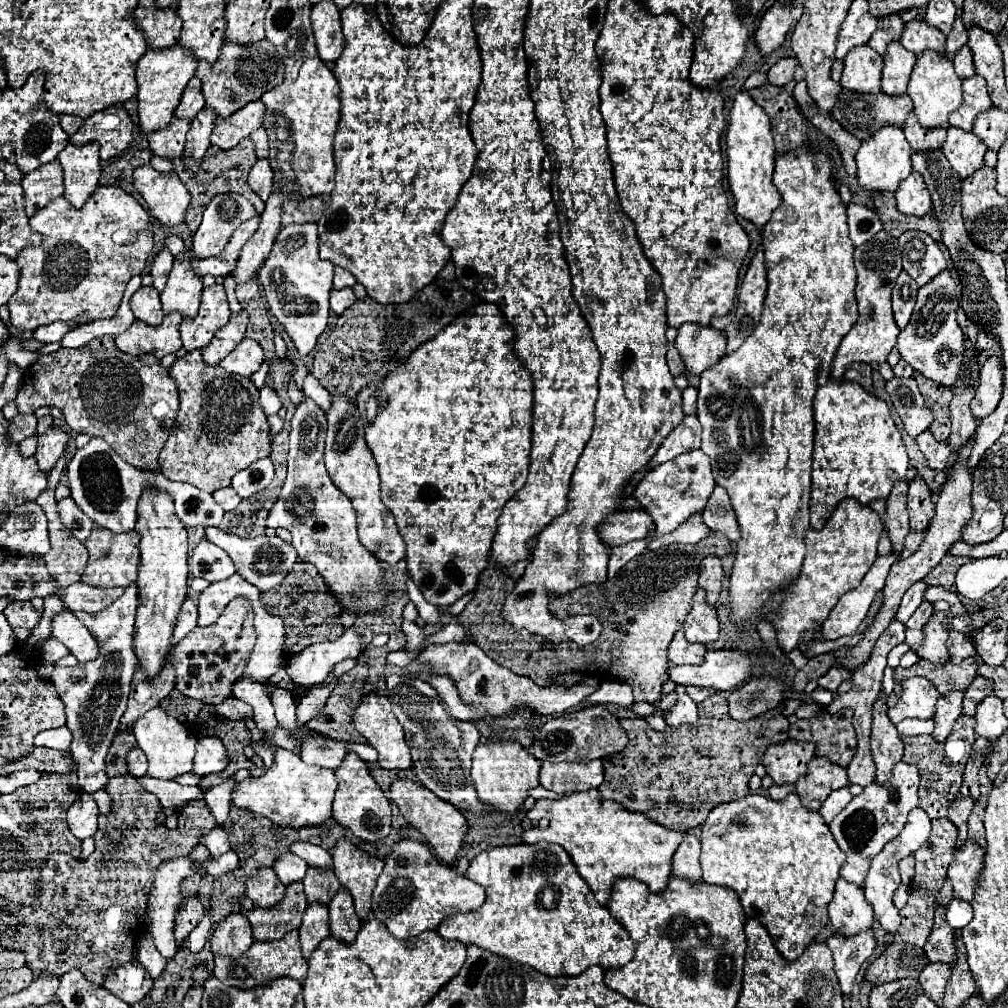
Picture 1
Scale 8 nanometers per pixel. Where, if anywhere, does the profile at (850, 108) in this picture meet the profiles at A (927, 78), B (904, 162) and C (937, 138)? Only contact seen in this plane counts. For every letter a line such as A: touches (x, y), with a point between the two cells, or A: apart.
A: touches (911, 100)
B: touches (881, 128)
C: touches (905, 118)

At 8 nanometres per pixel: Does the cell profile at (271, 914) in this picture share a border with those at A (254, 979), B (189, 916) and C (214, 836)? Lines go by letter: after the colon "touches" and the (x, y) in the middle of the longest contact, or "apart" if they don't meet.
A: touches (277, 938)
B: apart
C: apart

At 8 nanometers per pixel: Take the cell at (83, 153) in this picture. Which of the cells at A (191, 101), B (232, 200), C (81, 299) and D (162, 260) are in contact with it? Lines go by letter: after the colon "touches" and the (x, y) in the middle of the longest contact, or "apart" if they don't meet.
A: apart
B: apart
C: touches (83, 204)
D: apart

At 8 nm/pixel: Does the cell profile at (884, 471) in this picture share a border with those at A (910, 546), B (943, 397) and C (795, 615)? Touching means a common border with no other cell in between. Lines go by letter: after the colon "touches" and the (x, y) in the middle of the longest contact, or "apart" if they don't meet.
A: apart
B: apart
C: touches (836, 507)

